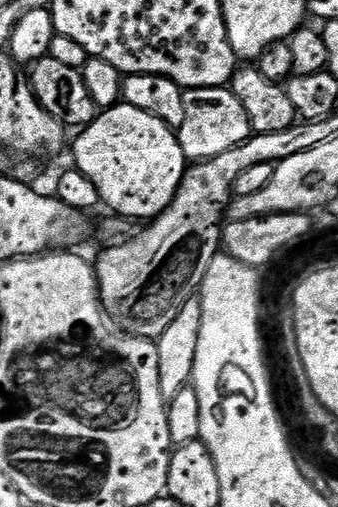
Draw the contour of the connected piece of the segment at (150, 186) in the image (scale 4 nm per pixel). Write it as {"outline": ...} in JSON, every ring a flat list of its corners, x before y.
{"outline":[[120,104,104,110,78,134,74,169,89,176,97,184,100,203,123,218,154,220,171,202,189,165,178,133,141,108]]}

